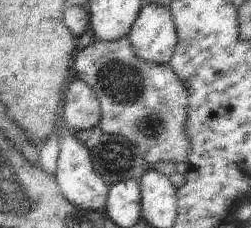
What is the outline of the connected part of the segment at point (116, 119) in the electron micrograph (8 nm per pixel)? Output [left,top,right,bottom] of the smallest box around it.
[72,37,190,163]

